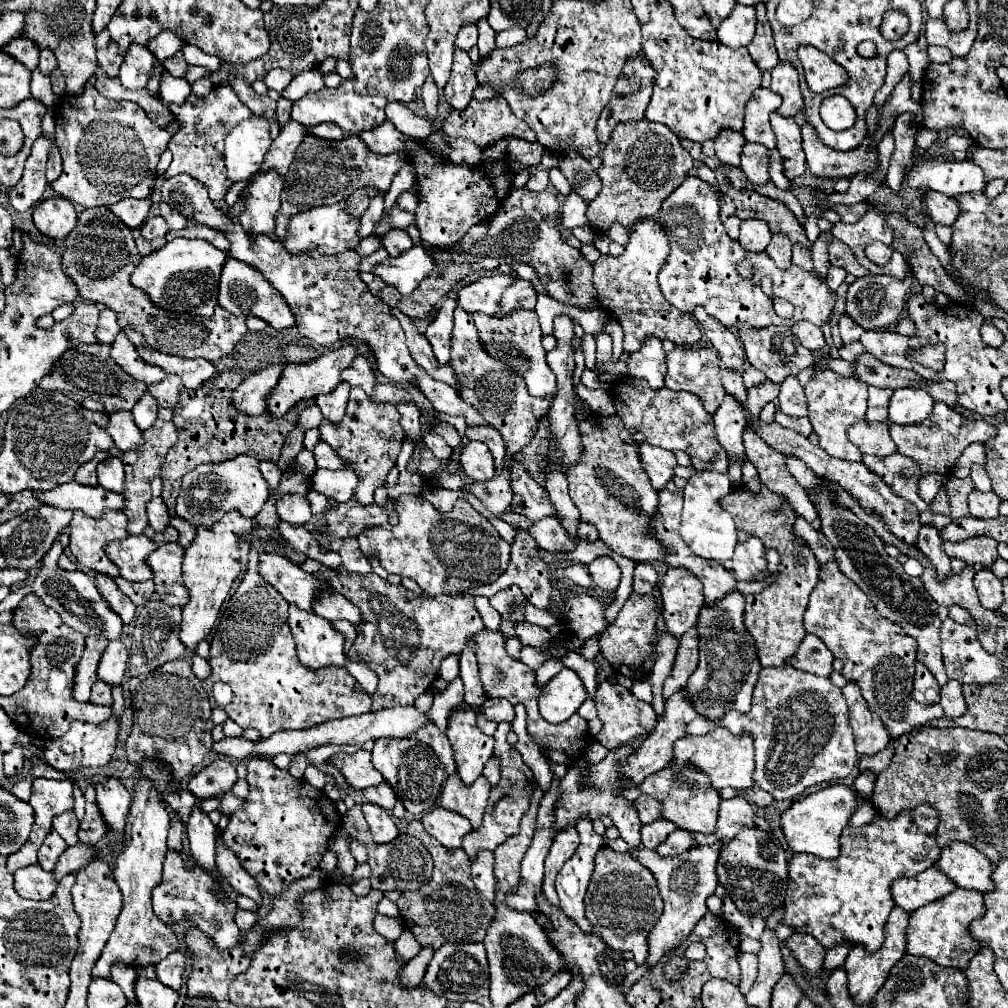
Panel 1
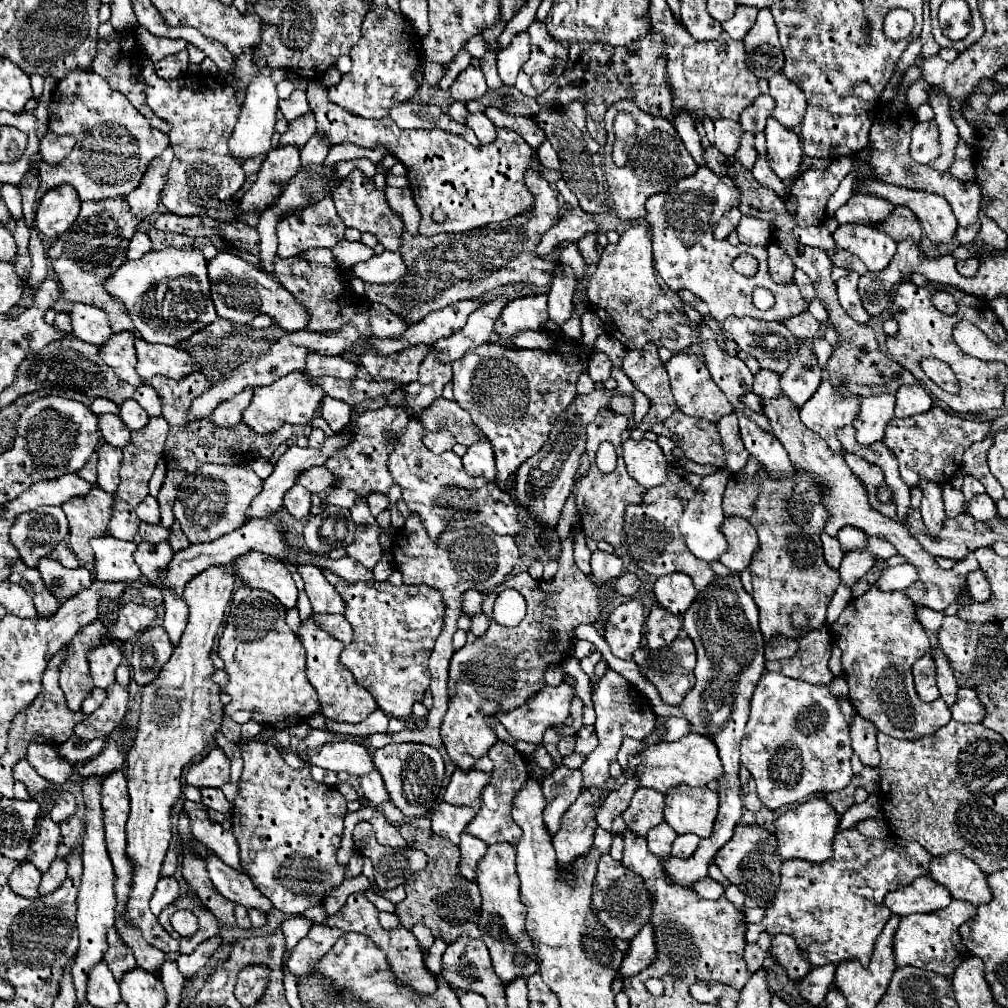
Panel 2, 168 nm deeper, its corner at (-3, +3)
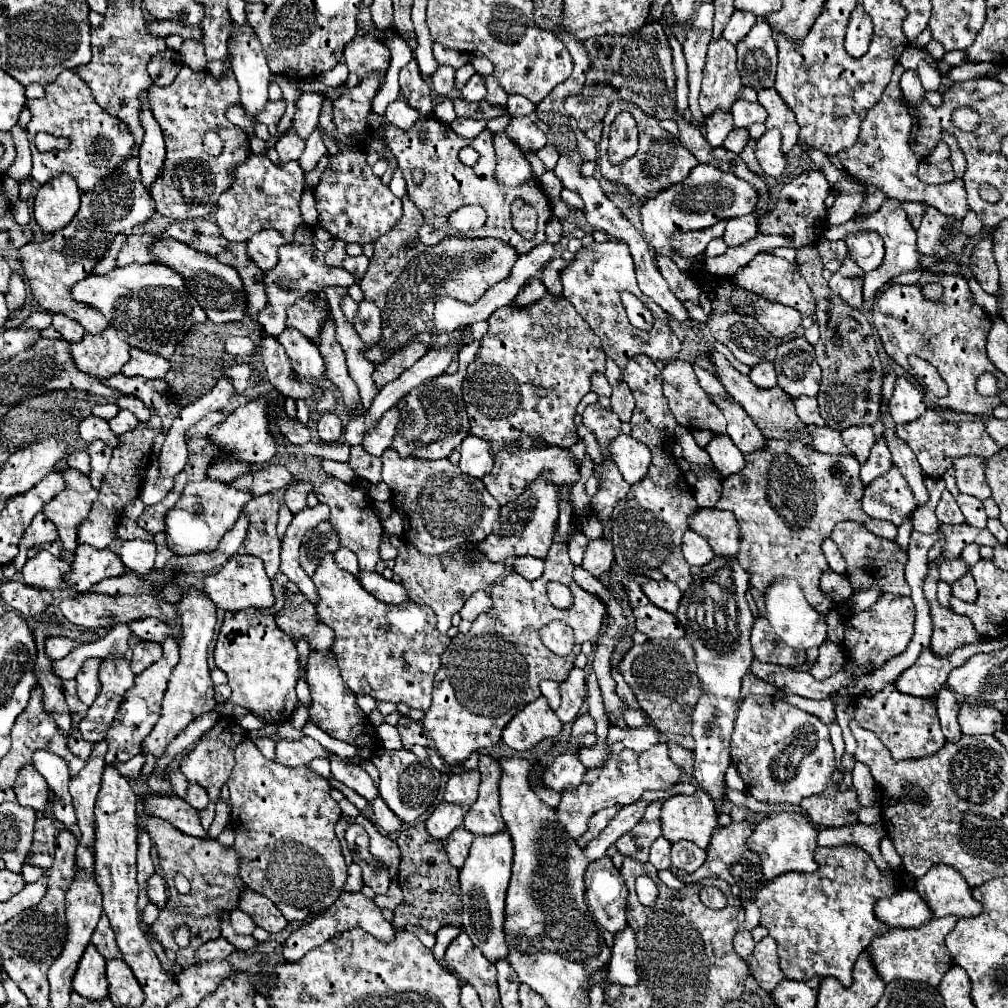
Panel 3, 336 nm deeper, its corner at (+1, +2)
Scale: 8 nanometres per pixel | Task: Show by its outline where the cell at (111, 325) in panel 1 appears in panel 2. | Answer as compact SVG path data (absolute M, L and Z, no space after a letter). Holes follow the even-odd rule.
M76 303L68 311L68 317L72 321L72 335L86 343L102 345L102 341L106 341L112 335L106 315L100 313L100 309L94 309L92 305Z

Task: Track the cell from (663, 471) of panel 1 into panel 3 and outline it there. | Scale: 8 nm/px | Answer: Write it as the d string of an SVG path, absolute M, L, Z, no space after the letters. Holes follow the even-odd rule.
M620 434L616 440L612 440L610 454L628 484L636 484L646 476L652 456L648 446L644 446L642 442Z

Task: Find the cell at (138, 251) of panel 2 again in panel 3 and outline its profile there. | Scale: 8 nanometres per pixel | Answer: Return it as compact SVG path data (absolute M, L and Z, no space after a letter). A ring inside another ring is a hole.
M118 234L118 238L114 238L114 242L110 244L108 252L104 254L104 258L94 266L94 272L96 272L96 274L106 274L106 272L110 272L112 268L116 268L116 256L118 256L120 246L126 244L126 238L128 238L126 234Z

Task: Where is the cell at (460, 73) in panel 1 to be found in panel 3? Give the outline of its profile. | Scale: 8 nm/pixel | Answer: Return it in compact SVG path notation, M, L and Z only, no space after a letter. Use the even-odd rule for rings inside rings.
M474 74L460 90L462 98L468 100L468 102L474 102L474 100L482 100L486 96L486 88L484 88L484 78L480 74Z

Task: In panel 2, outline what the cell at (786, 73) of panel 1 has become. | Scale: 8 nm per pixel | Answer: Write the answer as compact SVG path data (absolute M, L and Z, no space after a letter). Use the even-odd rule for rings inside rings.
M776 73L772 79L768 79L768 87L770 97L776 101L772 117L786 129L796 129L802 123L806 111L804 93L798 89L798 85L786 81L782 73Z

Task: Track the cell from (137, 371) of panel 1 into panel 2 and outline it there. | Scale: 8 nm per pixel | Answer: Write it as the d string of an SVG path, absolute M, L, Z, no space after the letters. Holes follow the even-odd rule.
M124 331L118 335L110 335L108 341L100 345L102 361L114 369L116 377L130 383L140 385L140 377L136 373L136 349L134 349L134 333Z

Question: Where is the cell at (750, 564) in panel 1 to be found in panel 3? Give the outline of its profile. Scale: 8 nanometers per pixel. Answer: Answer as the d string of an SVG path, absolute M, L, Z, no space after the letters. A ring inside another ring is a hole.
M700 508L690 518L690 528L710 540L716 556L736 558L740 546L740 530L734 514L718 508Z

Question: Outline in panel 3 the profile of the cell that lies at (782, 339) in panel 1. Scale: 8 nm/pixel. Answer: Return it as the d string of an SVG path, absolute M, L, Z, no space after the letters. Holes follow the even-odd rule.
M712 312L708 328L714 340L728 346L728 350L748 366L756 366L758 362L774 362L776 348L782 344L782 340L762 328L756 318L736 312Z

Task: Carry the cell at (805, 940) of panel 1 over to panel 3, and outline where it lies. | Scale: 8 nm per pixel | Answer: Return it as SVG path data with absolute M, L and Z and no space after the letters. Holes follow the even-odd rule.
M770 936L756 944L754 952L746 962L750 966L750 972L766 992L772 992L774 986L784 980L782 970L778 966L778 944Z

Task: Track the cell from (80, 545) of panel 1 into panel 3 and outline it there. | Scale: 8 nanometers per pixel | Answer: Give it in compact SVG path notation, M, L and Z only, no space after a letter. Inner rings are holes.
M68 468L62 476L68 486L44 506L44 514L56 524L64 550L74 552L78 548L76 528L88 518L92 504L98 498L98 490L92 488L86 474L74 468Z

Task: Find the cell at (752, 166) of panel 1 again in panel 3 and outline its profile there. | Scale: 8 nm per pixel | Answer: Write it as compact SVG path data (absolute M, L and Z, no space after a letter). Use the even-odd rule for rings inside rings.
M734 128L734 130L728 134L728 138L724 140L724 148L730 150L730 152L740 154L740 152L744 150L748 138L750 138L750 136L748 136L748 130L746 130L746 128Z

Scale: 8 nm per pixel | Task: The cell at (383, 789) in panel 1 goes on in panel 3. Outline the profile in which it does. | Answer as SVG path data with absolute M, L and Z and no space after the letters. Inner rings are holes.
M330 758L330 764L332 764L332 776L336 780L340 780L342 784L346 784L348 788L356 790L360 796L364 796L368 802L372 802L378 792L376 792L376 786L372 782L372 778L368 776L368 772L364 772L360 766L350 766L346 764L344 760L340 758Z

